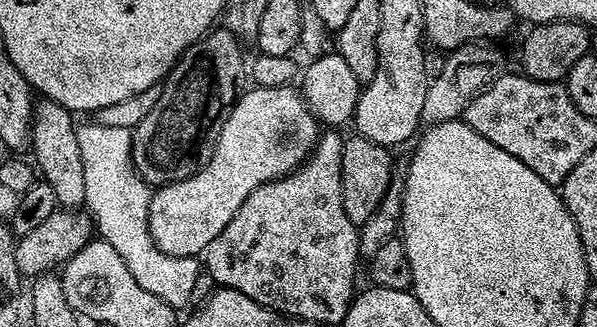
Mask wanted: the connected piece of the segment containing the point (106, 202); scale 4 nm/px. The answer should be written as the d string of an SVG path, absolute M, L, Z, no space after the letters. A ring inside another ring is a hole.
M94 121L80 122L75 132L81 149L81 166L85 169L85 207L98 238L117 249L121 261L129 265L129 273L133 273L141 289L153 293L153 297L161 297L161 301L176 309L190 304L193 285L201 272L200 260L193 255L173 257L157 249L149 233L149 205L153 191L135 171L131 160L131 132Z

